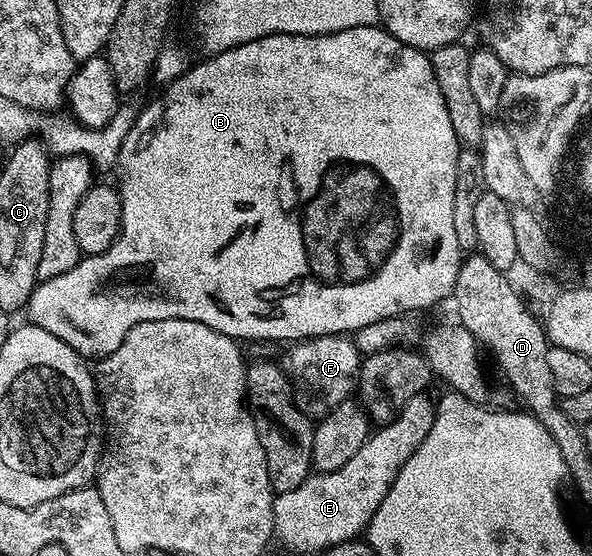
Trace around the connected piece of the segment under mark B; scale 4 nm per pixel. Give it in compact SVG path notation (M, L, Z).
M358 25L349 27L345 31L326 33L325 35L289 35L278 33L261 39L253 39L249 43L241 43L232 49L226 49L220 53L212 53L204 56L204 61L192 64L170 85L162 90L156 101L151 101L142 110L138 110L133 127L129 135L125 135L125 143L121 143L119 158L113 170L114 176L119 176L117 188L121 199L121 219L119 220L119 234L108 249L100 253L84 256L73 267L73 271L65 271L65 275L57 275L57 279L39 281L27 301L25 308L30 324L49 331L49 335L57 335L73 351L77 351L84 359L102 359L113 355L117 347L142 321L156 321L157 319L189 319L197 323L205 323L205 327L213 327L213 331L221 331L221 335L229 335L240 343L246 341L306 341L312 337L328 337L334 333L340 335L350 334L361 327L369 327L369 323L377 323L381 319L398 317L400 315L412 315L418 309L427 309L438 301L448 300L452 296L455 279L458 275L461 262L461 250L457 243L457 231L453 227L453 183L457 171L457 155L460 151L460 143L453 131L453 123L449 123L449 110L445 108L445 99L441 95L441 87L437 87L437 79L433 79L433 67L430 56L424 50L414 49L405 43L401 43L388 29L374 25Z

